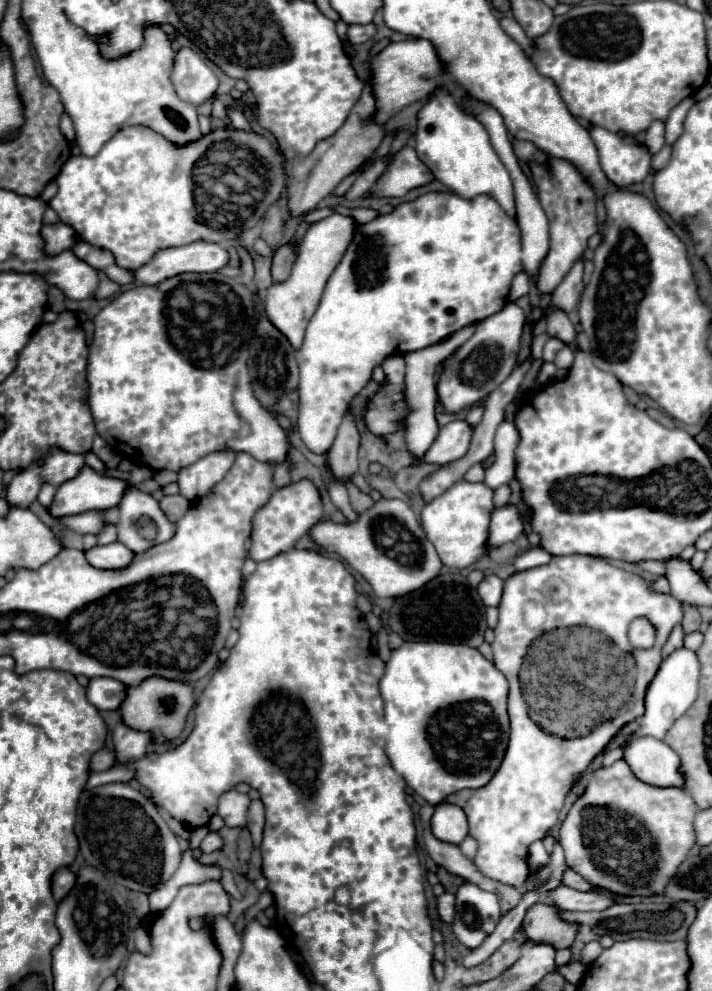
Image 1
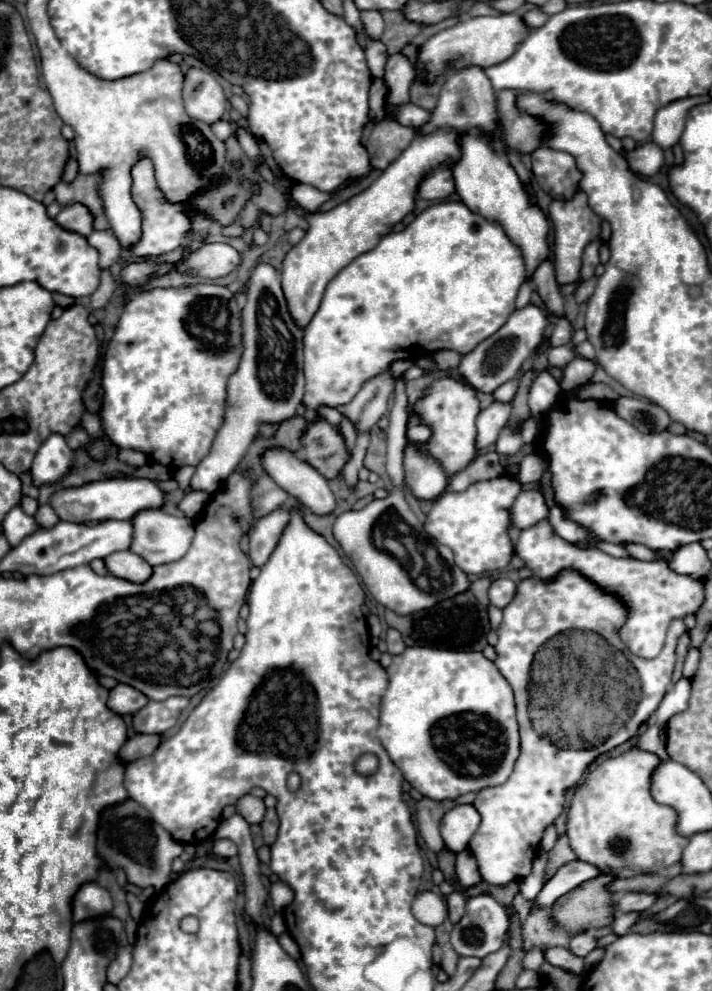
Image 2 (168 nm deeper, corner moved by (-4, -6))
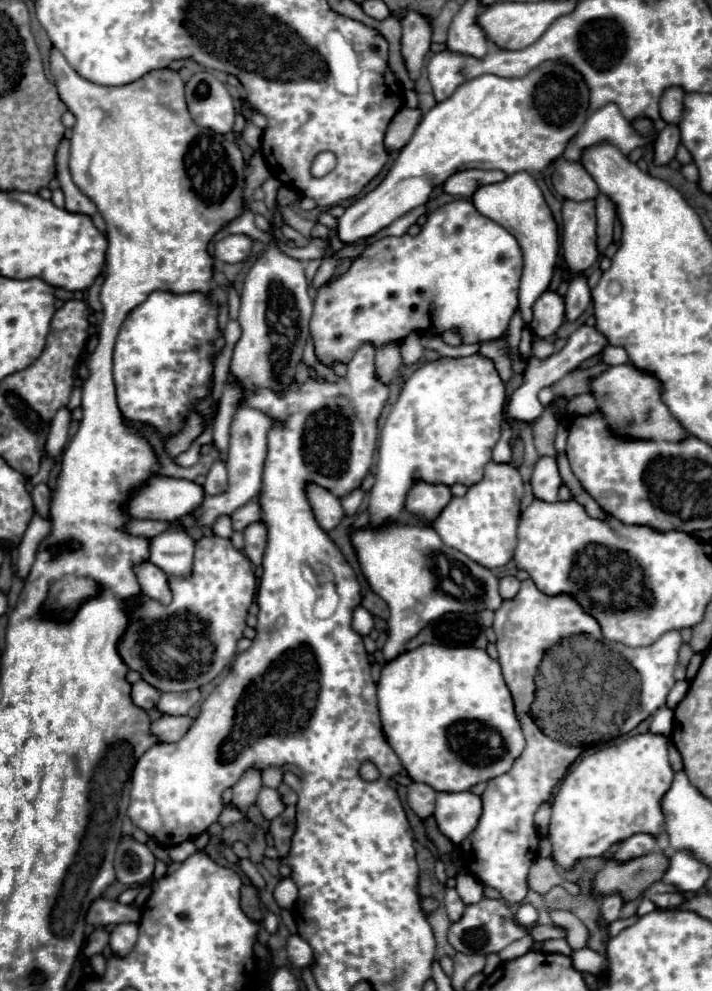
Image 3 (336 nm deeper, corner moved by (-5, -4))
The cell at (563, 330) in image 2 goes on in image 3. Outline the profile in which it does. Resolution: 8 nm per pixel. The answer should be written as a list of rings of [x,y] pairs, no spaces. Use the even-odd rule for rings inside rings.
[[[577,277],[571,281],[569,291],[565,295],[565,319],[575,321],[591,303],[591,289],[587,287],[585,277]]]

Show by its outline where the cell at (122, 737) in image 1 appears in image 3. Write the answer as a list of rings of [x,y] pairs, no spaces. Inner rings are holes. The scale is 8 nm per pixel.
[[[191,689],[183,693],[163,693],[157,703],[157,711],[165,715],[185,715],[199,699],[201,699],[199,689]]]

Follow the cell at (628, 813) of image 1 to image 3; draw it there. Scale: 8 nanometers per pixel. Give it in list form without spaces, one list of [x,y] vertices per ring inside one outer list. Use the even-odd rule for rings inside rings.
[[[633,735],[619,745],[601,749],[577,765],[573,765],[571,773],[563,779],[559,793],[553,799],[553,815],[549,823],[549,839],[553,845],[553,859],[569,869],[577,859],[585,857],[601,857],[611,849],[611,845],[629,839],[629,835],[637,835],[643,829],[659,829],[663,833],[665,821],[661,813],[661,797],[669,789],[673,779],[673,769],[667,761],[667,739],[661,735]]]

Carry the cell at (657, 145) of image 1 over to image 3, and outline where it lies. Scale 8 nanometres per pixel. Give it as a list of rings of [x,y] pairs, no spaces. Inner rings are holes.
[[[669,87],[661,101],[659,101],[659,111],[661,111],[661,119],[665,123],[673,123],[677,125],[681,121],[681,111],[683,111],[683,99],[685,99],[685,91],[679,87]]]

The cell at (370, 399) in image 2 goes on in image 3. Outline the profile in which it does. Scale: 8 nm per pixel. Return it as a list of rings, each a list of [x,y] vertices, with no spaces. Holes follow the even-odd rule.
[[[389,343],[375,351],[375,375],[381,383],[389,385],[401,367],[399,343]]]

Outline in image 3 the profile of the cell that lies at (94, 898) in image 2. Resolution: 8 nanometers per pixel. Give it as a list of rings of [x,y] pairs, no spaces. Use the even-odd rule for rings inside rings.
[[[99,897],[91,903],[87,911],[87,925],[103,927],[109,923],[137,923],[141,911],[133,905],[121,905],[119,901],[109,901]]]

